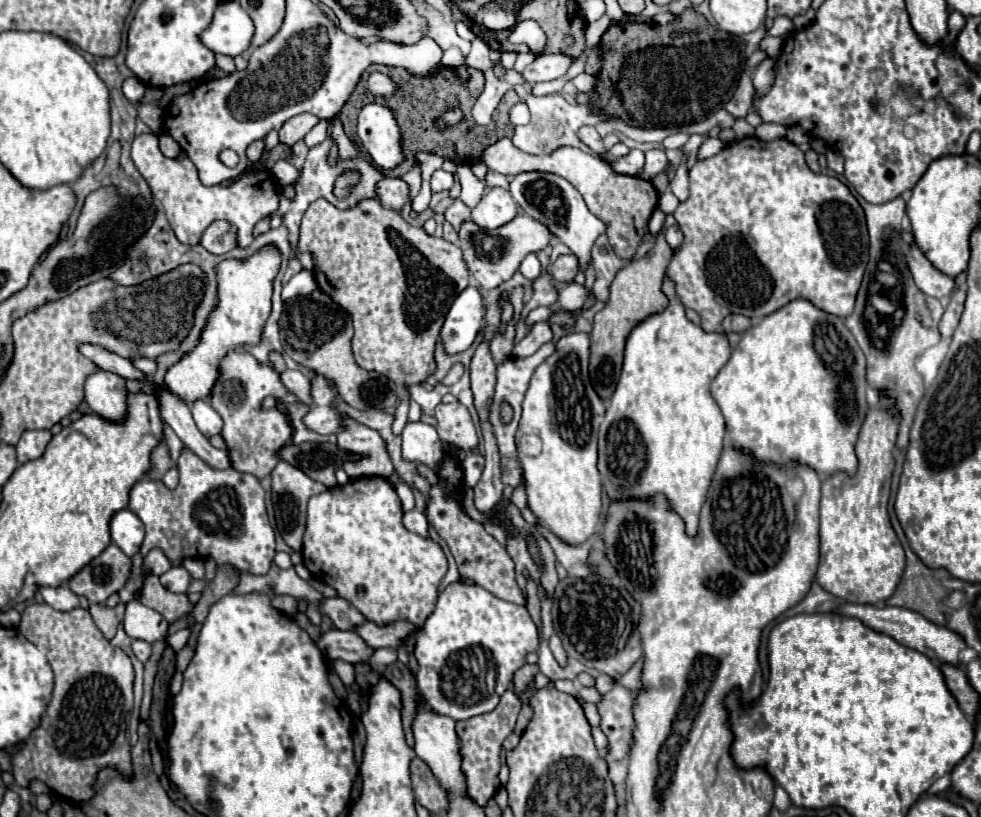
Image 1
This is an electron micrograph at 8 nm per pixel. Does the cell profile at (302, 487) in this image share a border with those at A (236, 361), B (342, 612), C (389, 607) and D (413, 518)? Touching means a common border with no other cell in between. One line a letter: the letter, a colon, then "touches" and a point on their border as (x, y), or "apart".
A: touches (274, 467)
B: apart
C: touches (305, 517)
D: apart

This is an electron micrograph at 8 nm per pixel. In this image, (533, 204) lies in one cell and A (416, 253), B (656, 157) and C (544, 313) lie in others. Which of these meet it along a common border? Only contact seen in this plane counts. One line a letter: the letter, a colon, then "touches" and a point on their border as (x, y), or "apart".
A: apart
B: apart
C: apart

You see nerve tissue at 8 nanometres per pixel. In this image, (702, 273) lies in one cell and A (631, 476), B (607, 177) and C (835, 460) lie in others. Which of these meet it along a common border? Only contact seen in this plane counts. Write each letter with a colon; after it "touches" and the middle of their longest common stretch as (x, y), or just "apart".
A: touches (675, 291)
B: apart
C: touches (806, 300)

